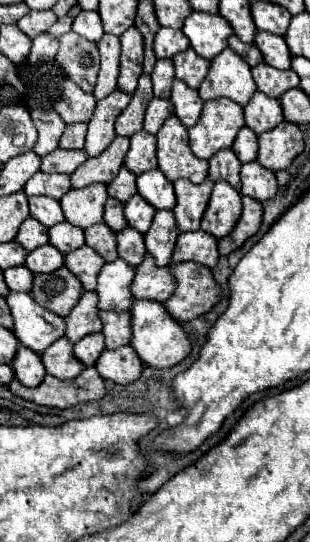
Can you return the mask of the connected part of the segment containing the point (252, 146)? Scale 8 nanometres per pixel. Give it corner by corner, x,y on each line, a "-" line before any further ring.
244,126
244,128
238,132
232,150
236,152
236,156
238,156
238,160
240,160
242,164
256,160
256,156
258,156
258,136
256,136
250,128

